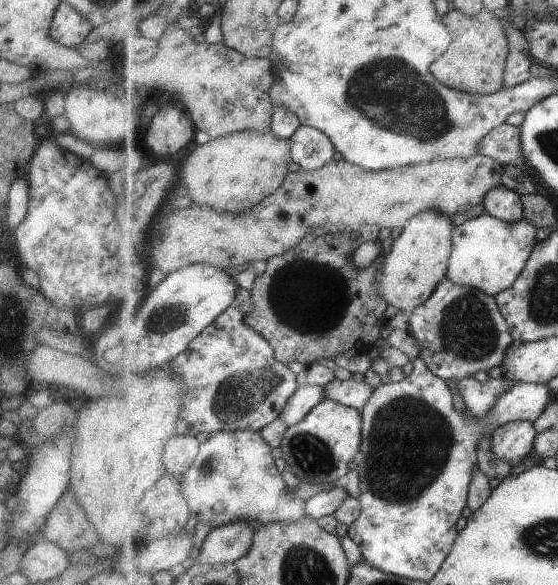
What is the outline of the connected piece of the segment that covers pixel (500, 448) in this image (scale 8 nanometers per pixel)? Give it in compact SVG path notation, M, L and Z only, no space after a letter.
M518 420L505 424L492 439L495 452L507 461L524 461L536 449L540 435L535 421Z

